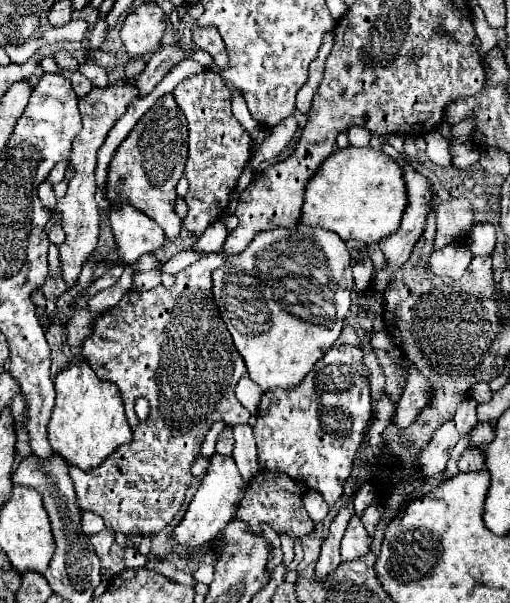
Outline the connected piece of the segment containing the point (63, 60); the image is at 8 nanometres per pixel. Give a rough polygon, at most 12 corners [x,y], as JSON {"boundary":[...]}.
{"boundary":[[58,51],[54,55],[62,69],[76,71],[78,61],[70,51]]}

